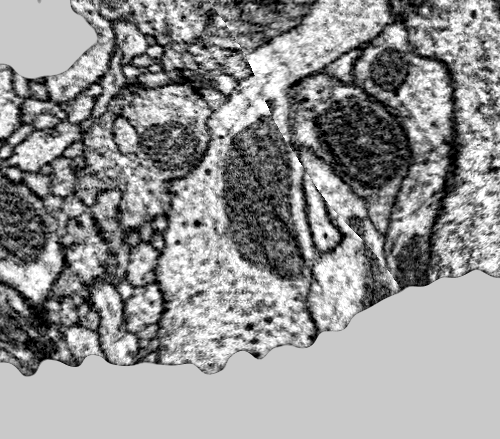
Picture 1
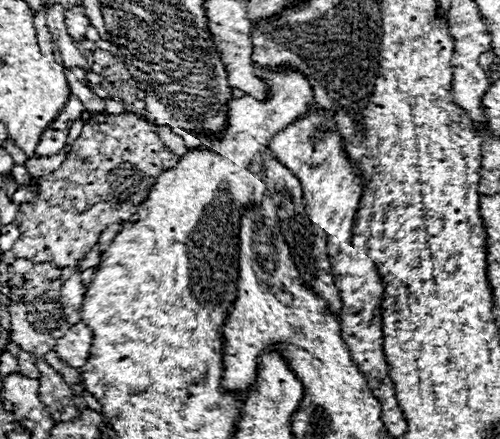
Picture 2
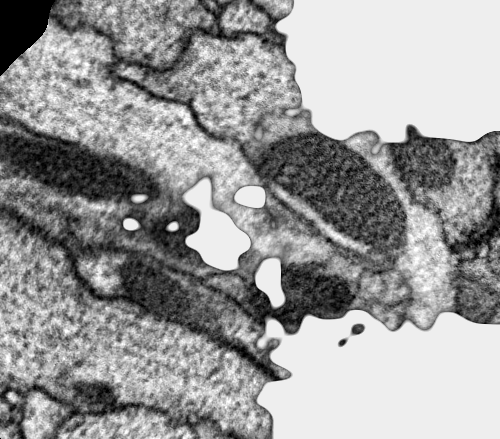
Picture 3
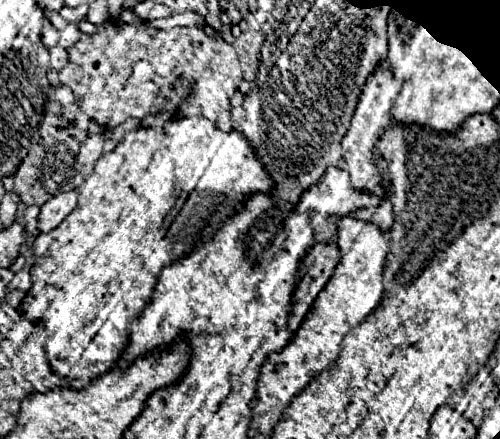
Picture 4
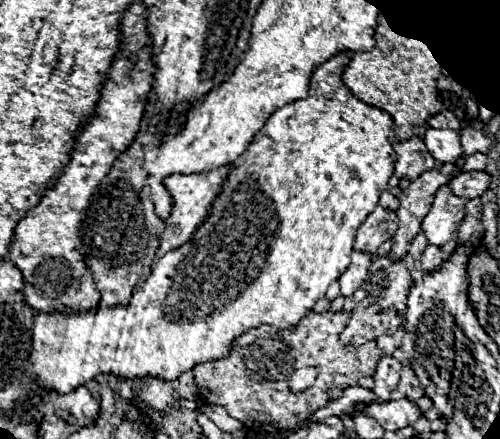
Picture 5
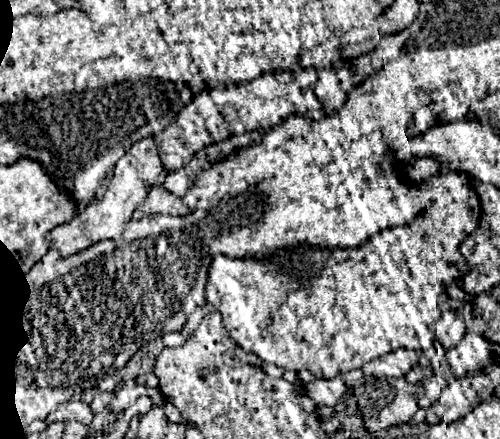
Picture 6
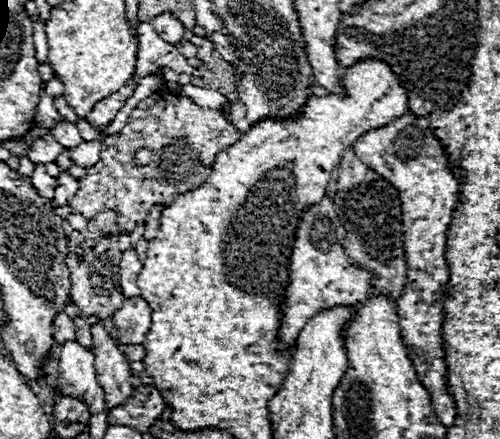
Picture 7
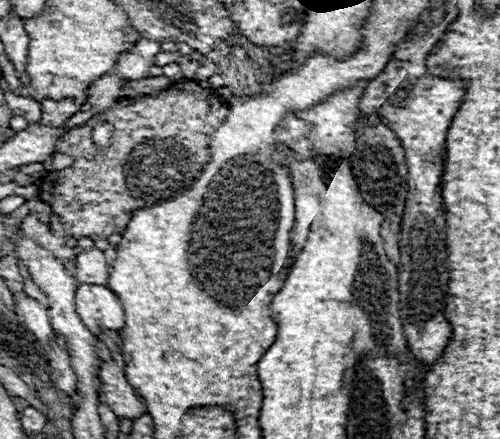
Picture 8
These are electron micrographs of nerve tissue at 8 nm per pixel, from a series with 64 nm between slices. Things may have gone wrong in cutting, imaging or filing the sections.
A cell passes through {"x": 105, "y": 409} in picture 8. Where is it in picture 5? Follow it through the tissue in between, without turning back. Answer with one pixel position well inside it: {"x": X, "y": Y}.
{"x": 444, "y": 145}

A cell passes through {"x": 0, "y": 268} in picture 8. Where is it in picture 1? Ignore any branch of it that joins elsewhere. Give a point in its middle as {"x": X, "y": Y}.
{"x": 70, "y": 313}

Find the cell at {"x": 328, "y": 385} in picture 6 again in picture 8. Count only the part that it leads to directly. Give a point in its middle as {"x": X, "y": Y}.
{"x": 93, "y": 269}

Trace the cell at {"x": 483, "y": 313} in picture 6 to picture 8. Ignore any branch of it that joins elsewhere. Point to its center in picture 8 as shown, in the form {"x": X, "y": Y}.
{"x": 121, "y": 397}

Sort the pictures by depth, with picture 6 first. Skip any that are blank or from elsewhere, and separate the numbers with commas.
6, 4, 2, 7, 5, 1, 3, 8

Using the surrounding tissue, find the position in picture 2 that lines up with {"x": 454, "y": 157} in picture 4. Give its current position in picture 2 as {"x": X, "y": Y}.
{"x": 332, "y": 19}

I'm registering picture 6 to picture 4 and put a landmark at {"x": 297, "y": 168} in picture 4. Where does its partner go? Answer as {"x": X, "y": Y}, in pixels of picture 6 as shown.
{"x": 172, "y": 245}

